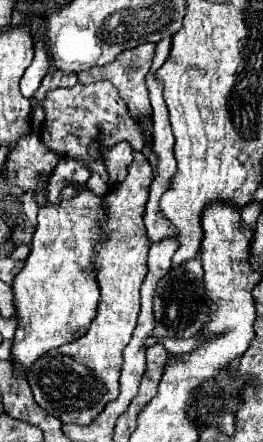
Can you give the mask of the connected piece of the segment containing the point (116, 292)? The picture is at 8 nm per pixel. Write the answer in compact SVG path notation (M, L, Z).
M135 154L129 166L127 178L111 192L105 194L105 206L109 220L105 230L109 240L97 250L97 282L101 288L101 300L97 316L85 336L59 346L55 352L41 354L29 368L27 382L33 390L35 402L43 406L49 416L59 418L63 424L91 424L109 400L119 394L119 370L123 364L123 350L131 340L131 334L139 316L139 288L147 276L147 254L151 240L145 230L143 214L149 200L149 186L153 182L153 168L143 154Z

